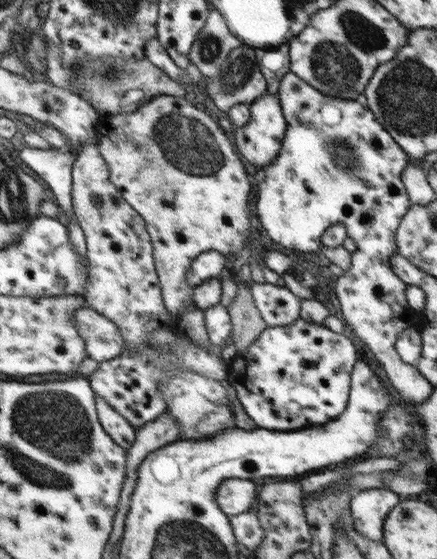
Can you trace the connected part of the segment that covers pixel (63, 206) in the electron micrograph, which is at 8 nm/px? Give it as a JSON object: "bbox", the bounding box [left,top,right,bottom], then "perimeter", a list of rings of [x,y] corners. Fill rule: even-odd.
{"bbox":[18,148,88,265],"perimeter":[[[24,148],[22,154],[18,156],[20,162],[27,165],[34,173],[37,173],[49,186],[55,198],[57,205],[62,213],[65,213],[69,219],[68,230],[70,232],[70,240],[72,246],[85,258],[85,263],[88,265],[87,254],[87,240],[85,238],[84,230],[78,222],[77,214],[73,205],[73,168],[77,160],[77,153],[72,150],[58,150],[49,148],[48,150],[36,150],[36,148]]]}

